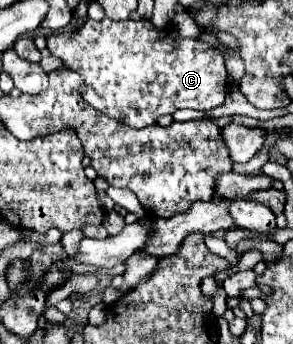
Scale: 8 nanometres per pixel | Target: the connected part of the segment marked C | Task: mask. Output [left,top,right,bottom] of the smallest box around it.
[47,18,227,128]

